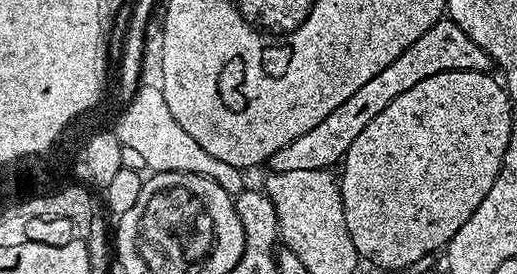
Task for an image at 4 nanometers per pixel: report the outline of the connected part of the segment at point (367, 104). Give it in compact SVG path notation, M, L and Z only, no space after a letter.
M439 20L434 26L427 28L427 32L423 32L423 36L415 40L415 44L399 52L399 56L395 56L395 60L391 60L391 64L383 68L383 72L371 76L371 80L367 80L363 88L357 89L347 100L343 100L343 104L339 104L339 108L335 108L331 116L319 120L319 124L315 124L311 132L295 136L291 144L283 144L283 148L270 155L267 161L268 169L278 174L329 170L333 165L336 167L344 159L351 144L355 144L355 136L359 136L359 132L363 132L363 128L367 128L367 124L371 124L371 120L375 120L375 116L379 116L379 112L383 112L383 108L387 108L387 104L391 104L395 96L403 96L403 92L407 92L407 88L415 88L419 80L427 80L427 76L439 76L439 72L488 71L490 66L489 54L483 52L483 48L479 48L479 44L475 44L475 40L471 40L471 36L467 36L467 32L459 28L459 24Z

